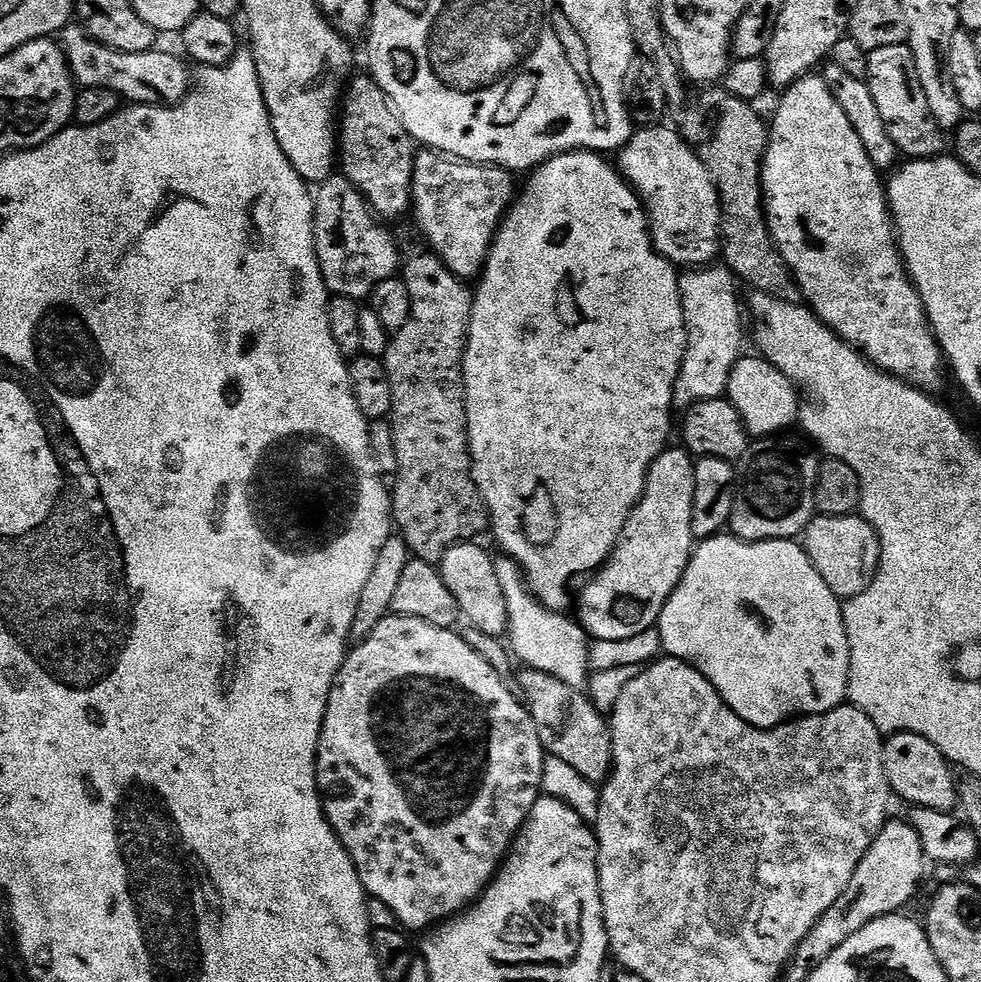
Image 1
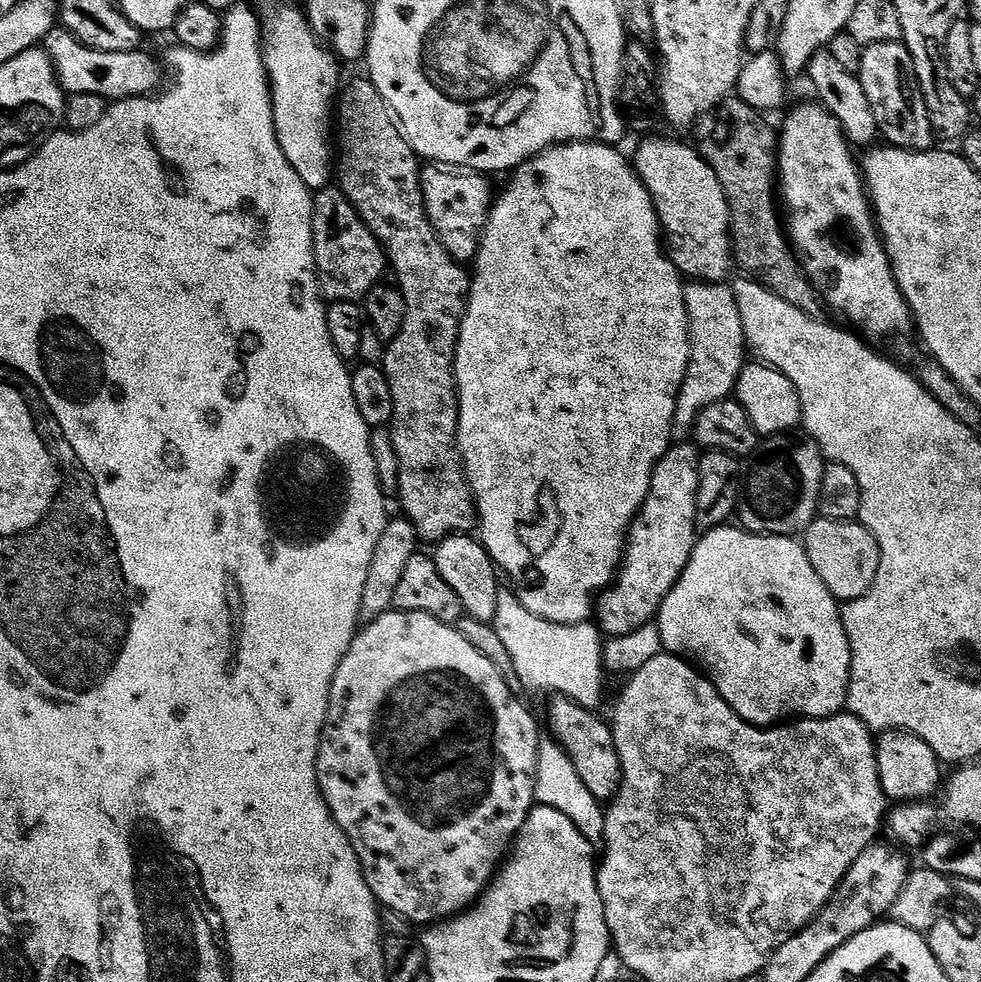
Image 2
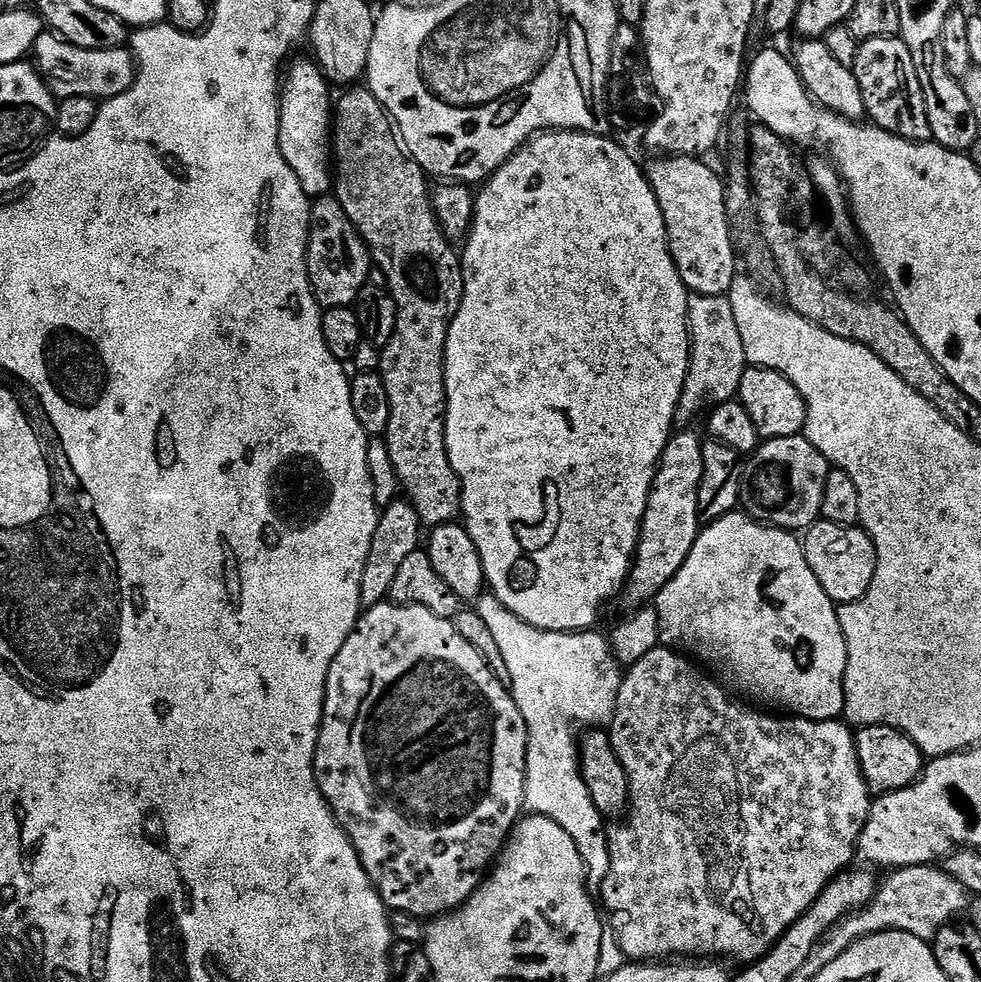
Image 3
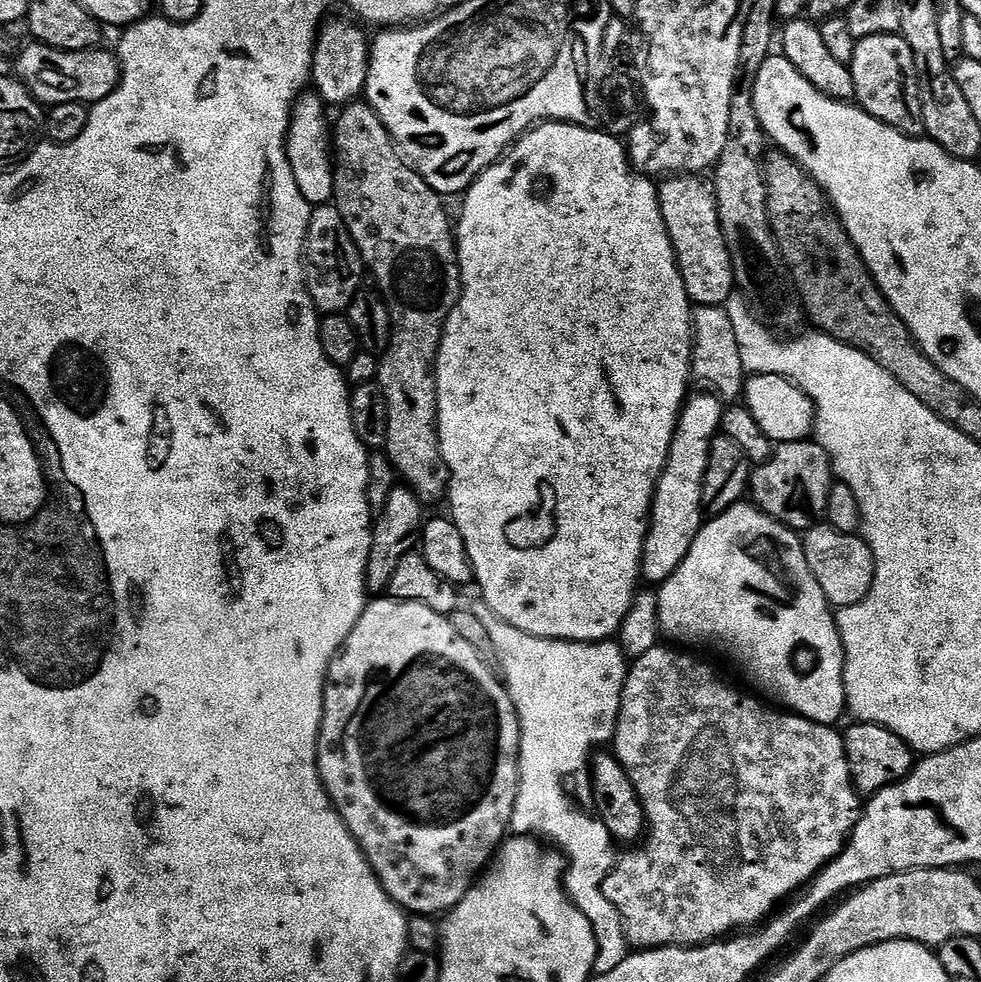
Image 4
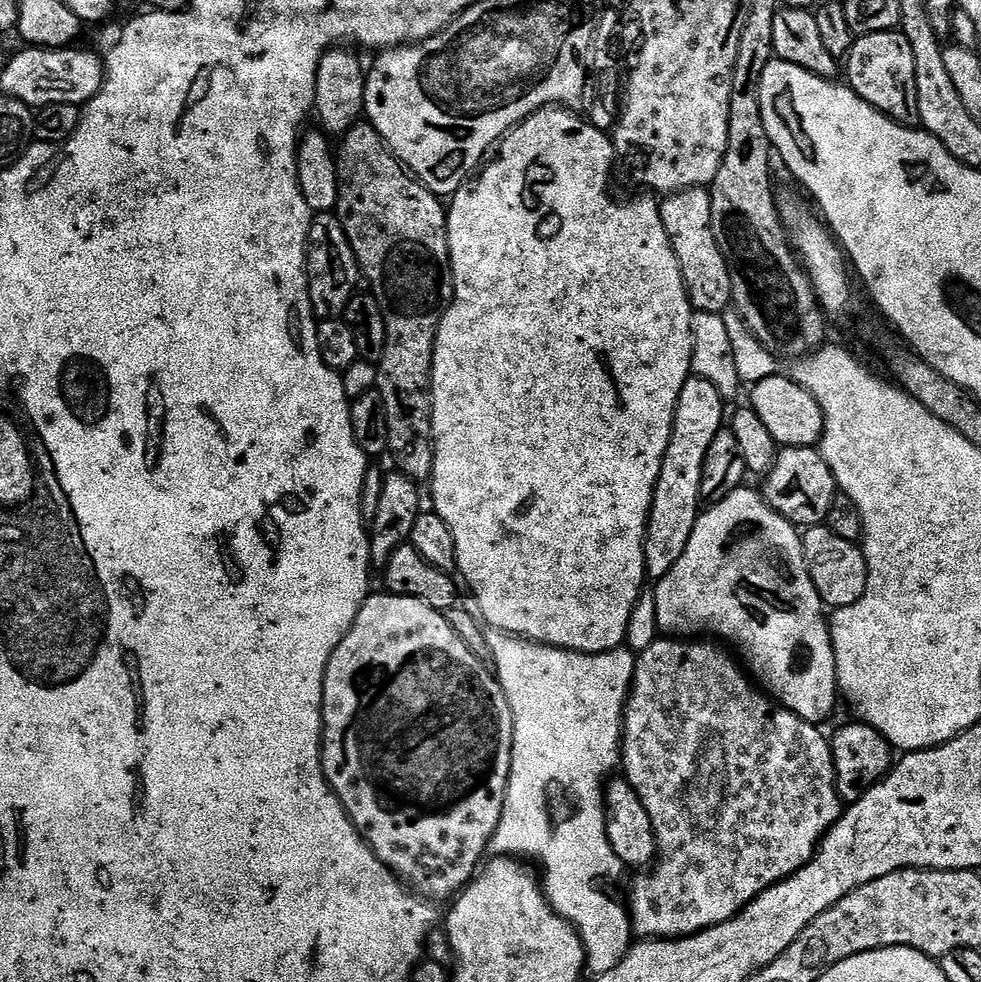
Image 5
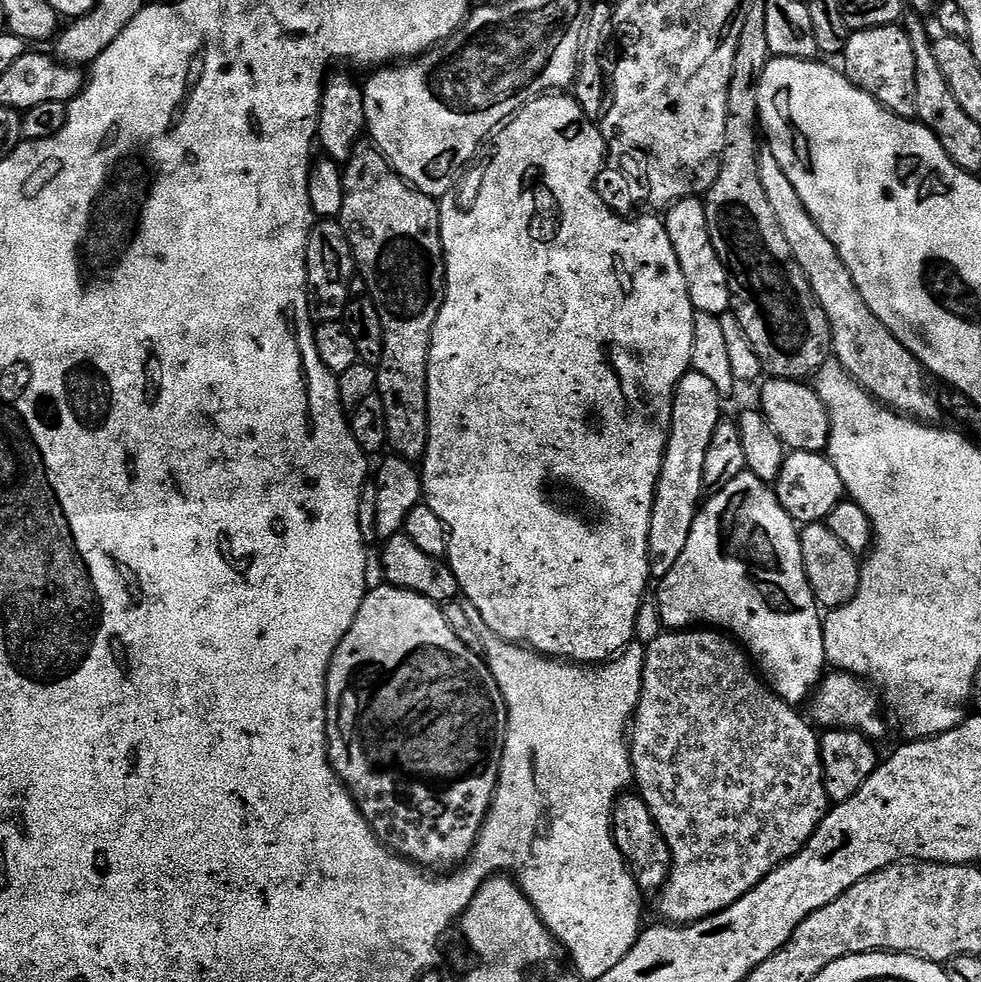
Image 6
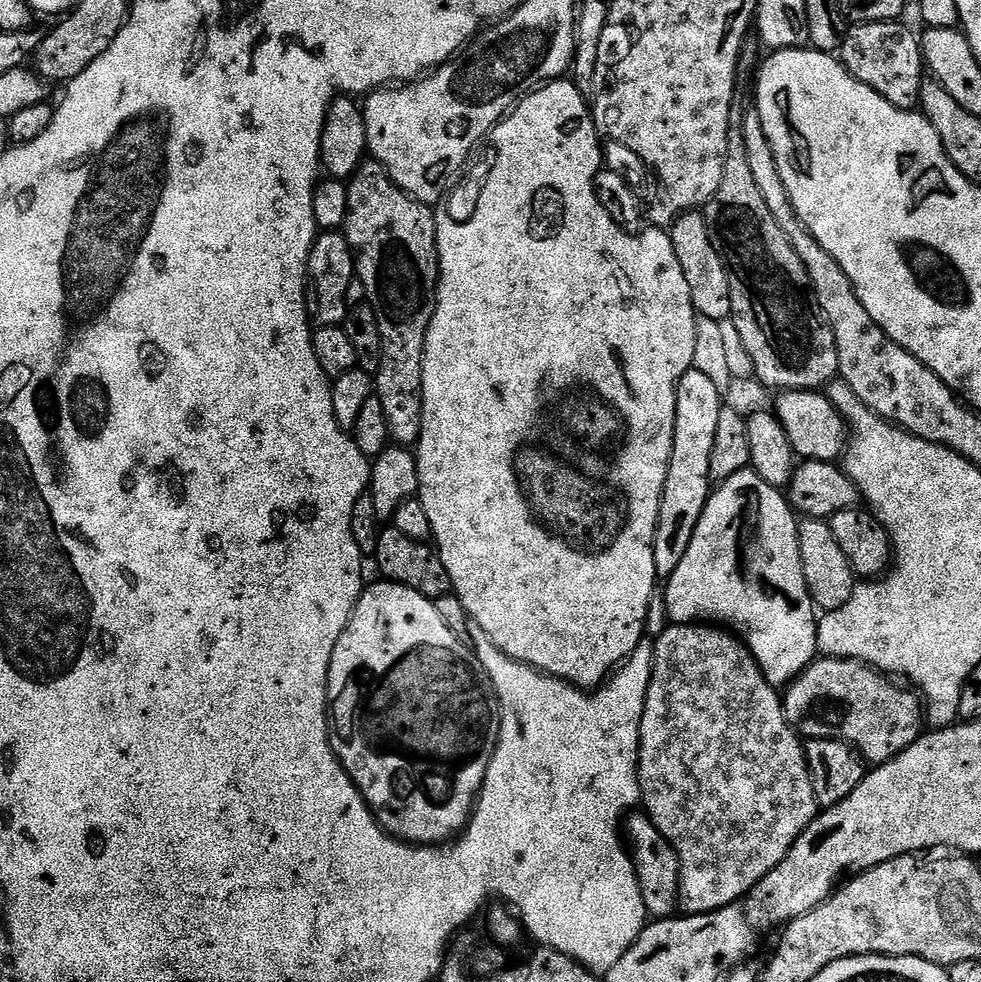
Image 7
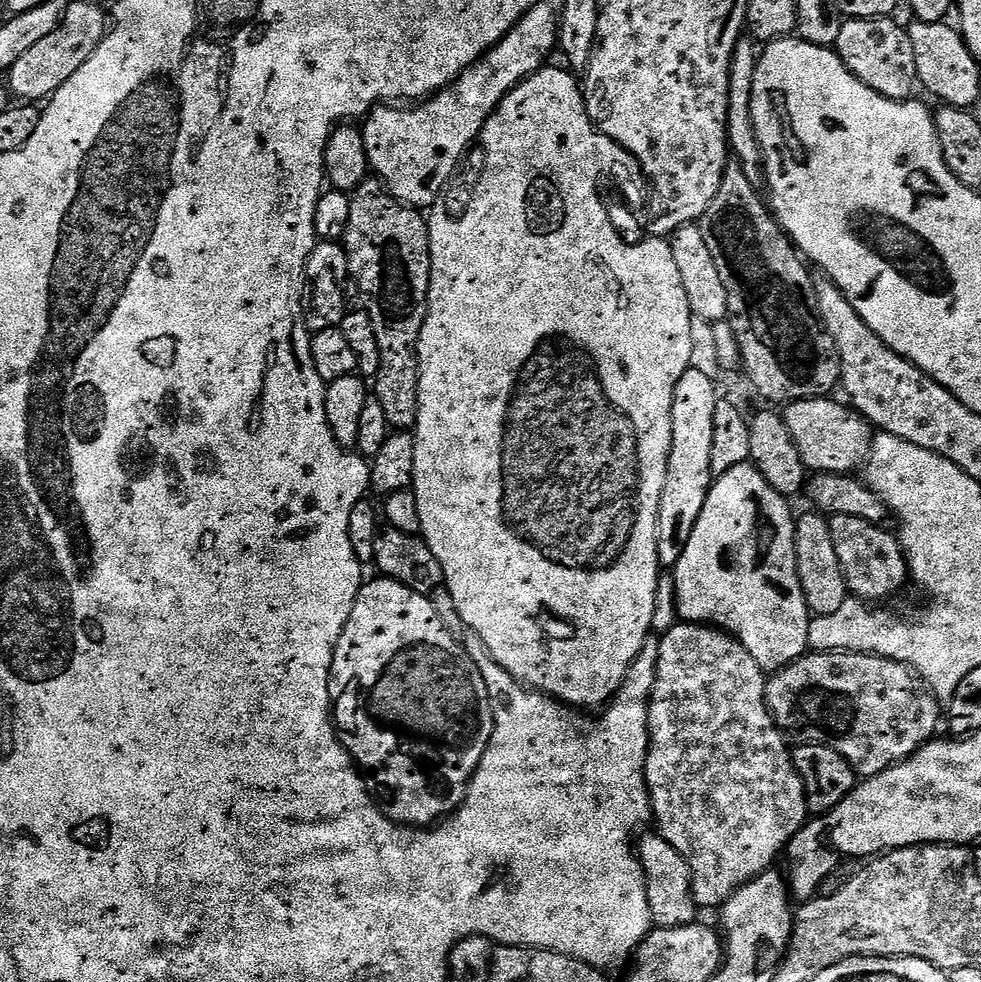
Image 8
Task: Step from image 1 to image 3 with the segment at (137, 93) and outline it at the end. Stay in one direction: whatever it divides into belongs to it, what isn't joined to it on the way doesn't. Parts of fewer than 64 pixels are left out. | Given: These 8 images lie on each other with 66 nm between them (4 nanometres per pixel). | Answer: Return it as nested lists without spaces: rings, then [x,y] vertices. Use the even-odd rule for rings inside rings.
[[[48,32],[36,39],[34,67],[44,79],[44,85],[52,91],[57,101],[66,98],[90,98],[103,102],[122,94],[136,78],[136,62],[127,47],[79,48],[67,44],[59,36]]]

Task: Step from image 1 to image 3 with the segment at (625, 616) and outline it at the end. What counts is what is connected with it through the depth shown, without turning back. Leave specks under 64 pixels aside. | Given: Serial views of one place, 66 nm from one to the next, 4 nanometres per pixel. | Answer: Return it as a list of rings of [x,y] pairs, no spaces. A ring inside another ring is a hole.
[[[680,430],[669,440],[656,469],[644,520],[640,524],[640,540],[632,570],[622,593],[632,606],[644,606],[682,570],[697,536],[702,531],[698,514],[698,486],[702,482],[702,450],[704,440],[696,430]]]

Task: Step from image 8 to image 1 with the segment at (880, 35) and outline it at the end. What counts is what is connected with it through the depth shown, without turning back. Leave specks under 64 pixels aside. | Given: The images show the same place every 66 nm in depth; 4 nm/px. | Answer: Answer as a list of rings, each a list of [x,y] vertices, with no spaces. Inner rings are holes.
[[[907,43],[882,46],[882,50],[868,53],[864,80],[878,106],[878,118],[882,118],[882,122],[886,124],[886,134],[894,138],[894,146],[901,157],[908,160],[932,160],[945,151],[945,129],[940,128],[930,114],[922,82],[918,82],[914,54]]]

